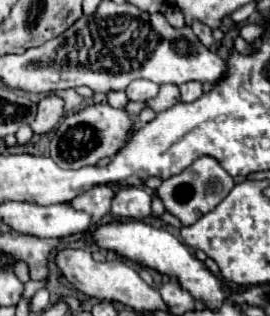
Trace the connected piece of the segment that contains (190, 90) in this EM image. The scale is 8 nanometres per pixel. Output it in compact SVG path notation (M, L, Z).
M189 82L189 84L181 84L181 102L193 102L203 94L203 86L197 82Z

